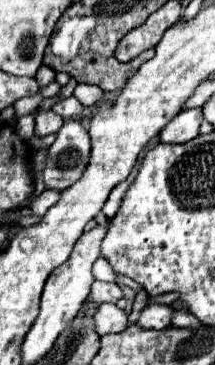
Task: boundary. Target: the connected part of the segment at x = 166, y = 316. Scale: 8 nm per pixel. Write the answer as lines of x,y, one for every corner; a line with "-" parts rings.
147,305
141,311
137,325
141,329
165,329
171,325
171,313
173,309
169,305

